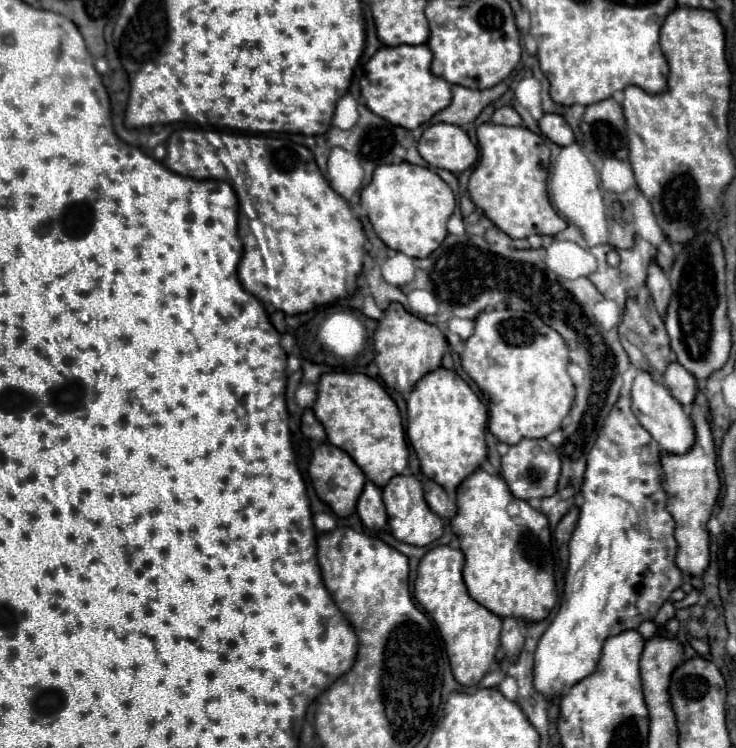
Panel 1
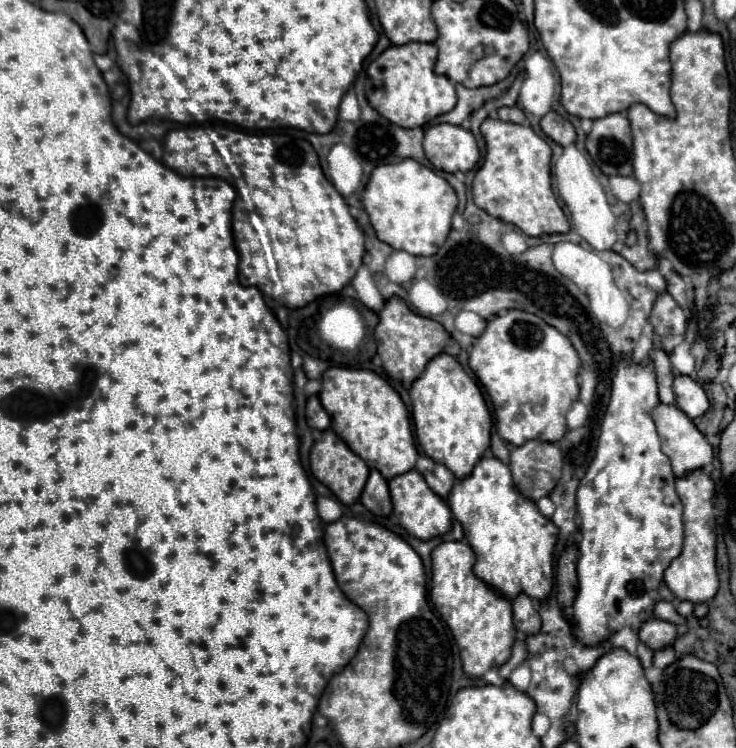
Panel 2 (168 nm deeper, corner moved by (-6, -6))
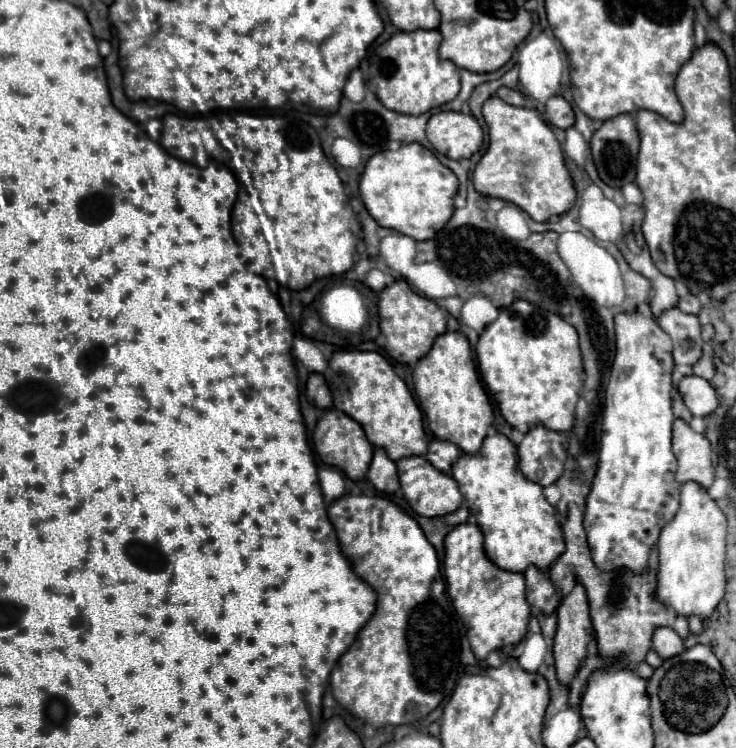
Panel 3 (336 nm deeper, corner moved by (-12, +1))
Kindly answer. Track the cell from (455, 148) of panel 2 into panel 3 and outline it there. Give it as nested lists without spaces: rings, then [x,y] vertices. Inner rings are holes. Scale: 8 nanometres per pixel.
[[[440,111],[428,119],[426,135],[432,147],[450,159],[472,157],[484,141],[484,133],[474,115]]]

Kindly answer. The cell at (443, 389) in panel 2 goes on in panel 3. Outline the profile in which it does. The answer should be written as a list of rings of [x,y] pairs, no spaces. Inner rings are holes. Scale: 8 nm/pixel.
[[[446,331],[438,335],[432,349],[416,361],[412,379],[416,397],[428,419],[430,431],[438,439],[448,439],[456,443],[460,451],[478,451],[480,443],[488,433],[488,427],[492,425],[494,413],[490,399],[476,373],[468,337],[460,331]]]

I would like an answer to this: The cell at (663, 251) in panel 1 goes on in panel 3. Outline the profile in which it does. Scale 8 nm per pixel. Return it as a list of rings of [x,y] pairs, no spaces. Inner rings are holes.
[[[686,295],[680,299],[678,303],[678,309],[684,311],[684,313],[692,313],[692,315],[698,315],[700,313],[700,301],[696,295]]]

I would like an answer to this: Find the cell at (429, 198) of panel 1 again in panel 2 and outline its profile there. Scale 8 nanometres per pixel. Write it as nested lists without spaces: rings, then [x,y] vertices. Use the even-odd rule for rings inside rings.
[[[406,158],[398,164],[386,164],[386,166],[374,168],[370,182],[362,192],[362,206],[370,216],[370,222],[376,230],[378,240],[390,244],[394,250],[404,250],[414,256],[432,256],[446,242],[446,238],[452,230],[450,220],[452,220],[452,214],[456,212],[458,198],[456,198],[454,188],[442,176],[438,176],[434,170]]]

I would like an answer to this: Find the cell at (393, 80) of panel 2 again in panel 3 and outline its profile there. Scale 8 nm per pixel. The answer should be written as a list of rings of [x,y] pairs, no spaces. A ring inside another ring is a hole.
[[[416,29],[412,33],[396,31],[370,61],[370,85],[384,107],[406,113],[422,115],[452,101],[460,91],[458,67],[452,61],[438,57],[442,35],[436,29]]]

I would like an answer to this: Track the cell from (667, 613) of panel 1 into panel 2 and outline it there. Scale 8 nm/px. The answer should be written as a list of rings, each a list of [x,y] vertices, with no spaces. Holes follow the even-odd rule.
[[[650,618],[650,620],[644,622],[644,626],[642,626],[642,630],[640,630],[638,636],[652,650],[658,650],[658,648],[664,648],[664,646],[674,644],[676,626],[672,622],[666,622],[666,620]]]

